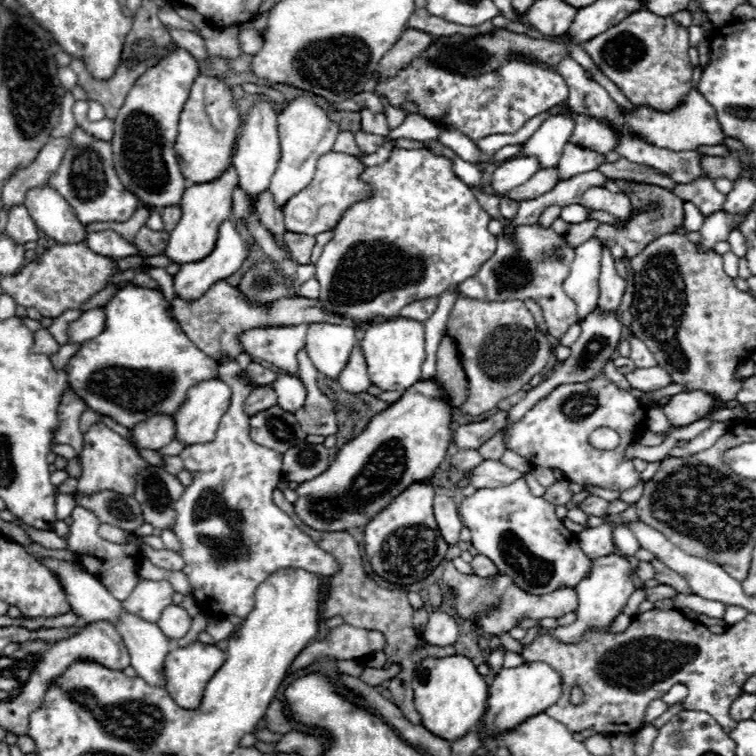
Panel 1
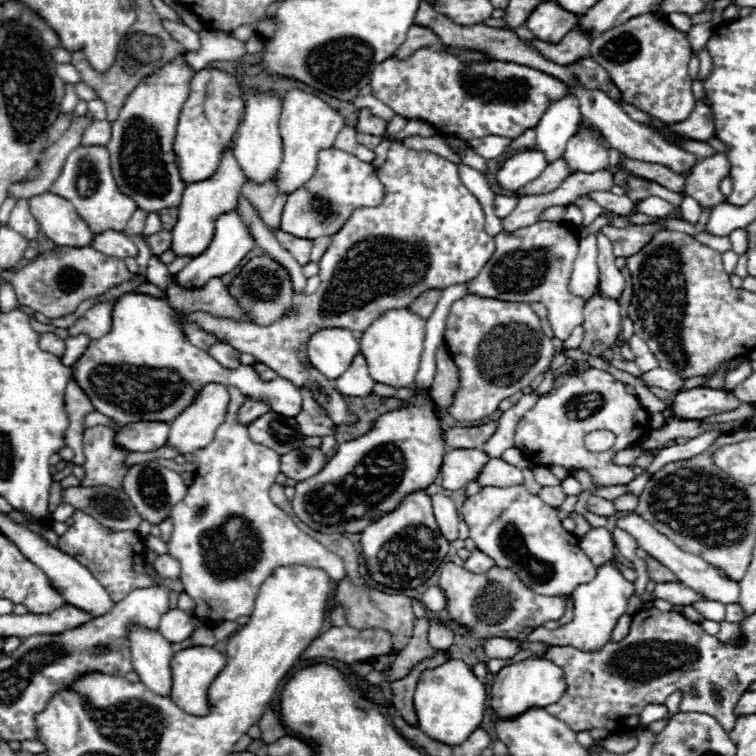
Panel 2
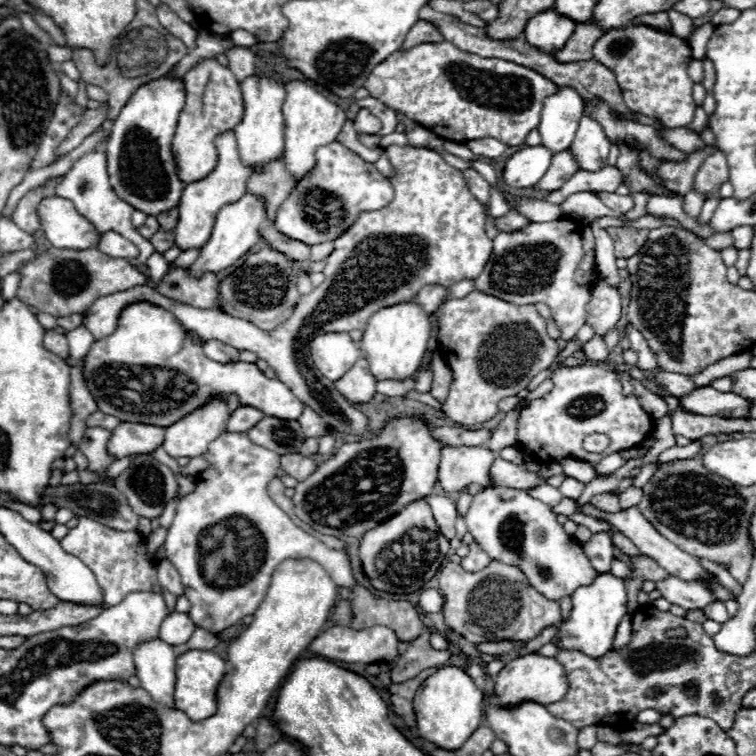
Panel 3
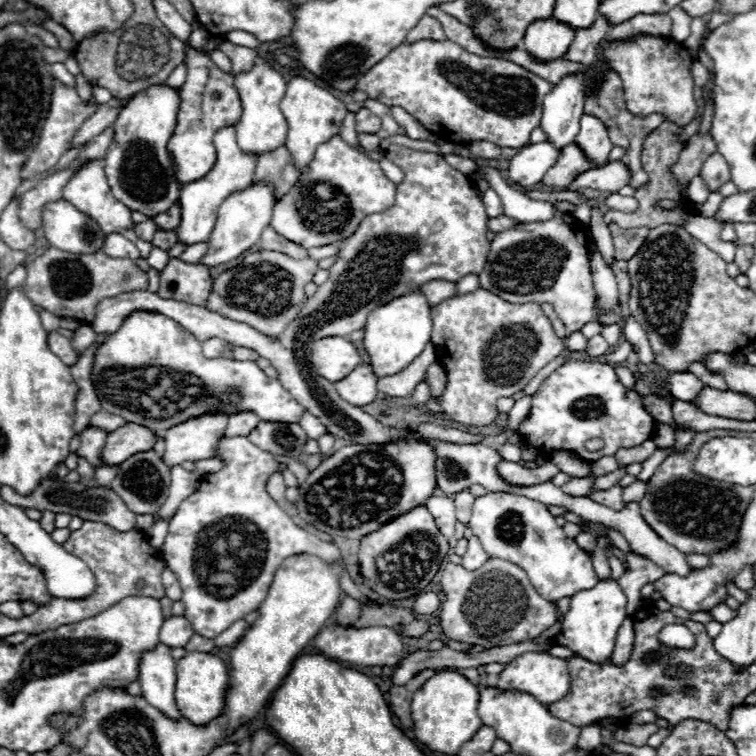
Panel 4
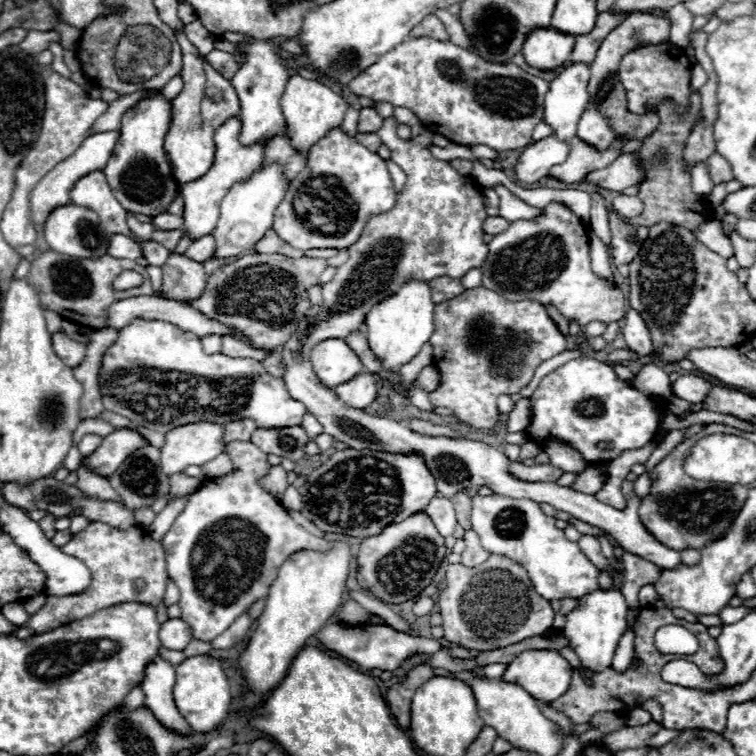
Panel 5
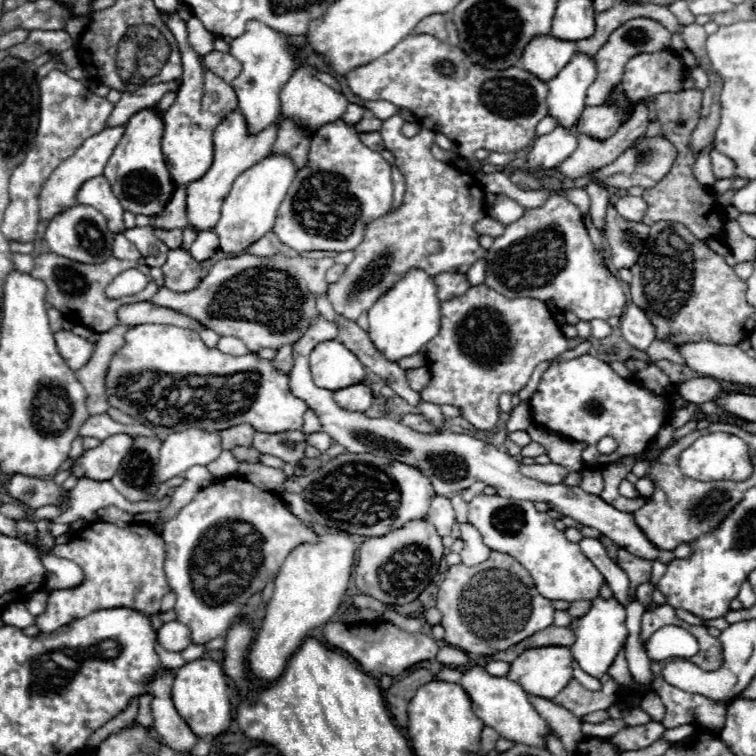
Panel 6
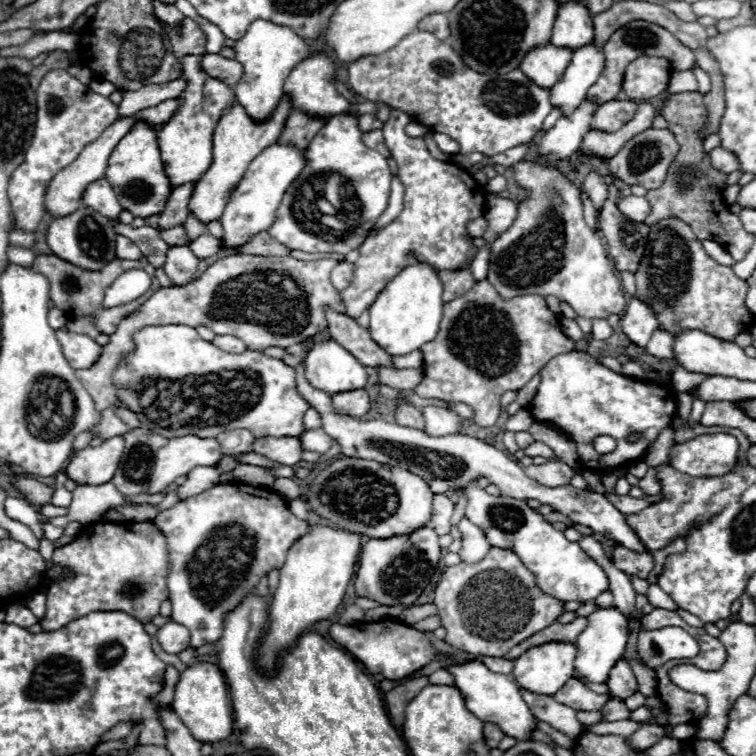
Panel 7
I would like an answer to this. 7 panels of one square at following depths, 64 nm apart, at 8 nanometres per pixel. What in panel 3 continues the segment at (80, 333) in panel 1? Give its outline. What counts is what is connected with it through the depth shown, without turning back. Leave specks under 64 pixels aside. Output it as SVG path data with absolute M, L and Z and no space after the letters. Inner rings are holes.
M386 148L386 156L396 170L396 176L390 178L394 202L380 212L360 214L358 222L354 222L342 238L334 240L334 252L326 258L326 280L316 286L312 294L298 300L294 314L278 326L278 330L258 330L258 326L222 314L220 310L202 310L174 302L148 286L134 290L150 292L126 290L98 298L82 324L100 340L116 330L118 318L128 304L148 302L160 306L172 312L186 332L196 332L204 340L222 340L236 350L250 350L266 360L278 380L282 380L302 404L318 412L332 432L370 438L374 432L368 432L368 418L346 402L332 382L314 366L306 366L312 338L328 332L364 330L376 310L412 300L426 284L452 286L464 278L478 278L492 254L492 240L486 236L486 210L468 190L460 170L444 162L440 154L424 148Z

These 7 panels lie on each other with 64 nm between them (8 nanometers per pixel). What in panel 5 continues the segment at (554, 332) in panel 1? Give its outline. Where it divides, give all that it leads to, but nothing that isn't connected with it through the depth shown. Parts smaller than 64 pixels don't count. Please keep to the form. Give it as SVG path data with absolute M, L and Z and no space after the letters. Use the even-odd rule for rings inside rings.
M550 202L544 208L542 216L538 216L534 220L512 222L508 226L508 230L494 236L494 240L488 244L490 252L486 256L486 262L482 264L482 286L490 288L514 302L516 300L538 300L542 304L552 304L558 308L558 312L566 320L578 320L580 326L586 326L592 320L600 320L604 324L620 320L626 312L626 298L616 284L608 284L606 280L598 278L592 272L590 232L593 232L590 230L590 226L582 222L570 210L570 206L566 206L564 202Z

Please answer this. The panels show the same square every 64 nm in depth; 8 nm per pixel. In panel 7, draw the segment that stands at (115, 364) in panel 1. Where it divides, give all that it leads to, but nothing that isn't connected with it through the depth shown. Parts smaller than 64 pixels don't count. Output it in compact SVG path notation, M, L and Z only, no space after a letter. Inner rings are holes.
M174 324L142 328L138 334L134 334L134 344L134 354L126 356L126 362L122 362L122 366L114 374L114 386L118 386L118 398L122 400L122 404L130 406L148 430L154 430L164 438L186 434L216 438L220 432L228 432L234 428L246 428L256 438L284 438L300 436L304 432L302 418L310 404L296 390L296 368L284 364L282 360L270 358L258 350L246 350L242 354L222 352L214 344L202 340L192 326Z

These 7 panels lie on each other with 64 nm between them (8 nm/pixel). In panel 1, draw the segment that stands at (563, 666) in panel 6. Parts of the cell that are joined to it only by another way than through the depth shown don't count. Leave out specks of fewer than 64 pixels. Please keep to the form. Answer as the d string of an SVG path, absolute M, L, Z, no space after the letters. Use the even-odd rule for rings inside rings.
M530 662L516 668L502 668L488 688L488 710L484 712L484 722L488 734L502 734L502 730L512 730L518 722L530 718L530 714L540 714L562 696L562 680L558 672L544 662Z

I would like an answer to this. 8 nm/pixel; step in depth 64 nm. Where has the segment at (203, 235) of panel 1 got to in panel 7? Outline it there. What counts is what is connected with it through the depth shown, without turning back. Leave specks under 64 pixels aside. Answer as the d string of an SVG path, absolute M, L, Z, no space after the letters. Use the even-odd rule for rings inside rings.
M286 94L280 98L276 110L272 112L272 116L266 122L252 120L240 104L234 104L226 110L226 114L218 120L218 126L214 130L214 148L212 148L214 160L212 160L212 166L198 180L198 186L194 188L194 198L190 198L190 212L196 214L200 222L208 224L208 222L218 220L222 216L222 212L224 212L224 208L230 200L232 190L238 186L238 182L244 176L244 172L248 170L250 162L266 146L274 144L280 138L290 110L292 110L292 102L290 102L290 96L286 96Z

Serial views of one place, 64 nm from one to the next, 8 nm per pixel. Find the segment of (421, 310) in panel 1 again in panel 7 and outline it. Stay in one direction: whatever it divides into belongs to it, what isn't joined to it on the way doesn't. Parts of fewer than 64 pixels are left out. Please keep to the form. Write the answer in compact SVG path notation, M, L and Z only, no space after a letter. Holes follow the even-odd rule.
M470 268L442 270L442 272L438 272L438 276L442 278L442 284L444 284L444 294L442 294L444 302L450 302L450 300L466 294L476 284Z

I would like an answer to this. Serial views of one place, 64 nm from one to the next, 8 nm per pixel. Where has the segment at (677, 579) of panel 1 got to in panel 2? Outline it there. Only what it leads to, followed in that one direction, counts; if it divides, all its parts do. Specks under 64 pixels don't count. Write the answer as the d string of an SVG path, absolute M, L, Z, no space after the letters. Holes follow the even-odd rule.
M646 558L644 562L646 562L646 570L648 570L650 580L654 580L654 582L672 582L672 580L676 580L676 576L670 570L666 570L660 562L656 562L654 558Z

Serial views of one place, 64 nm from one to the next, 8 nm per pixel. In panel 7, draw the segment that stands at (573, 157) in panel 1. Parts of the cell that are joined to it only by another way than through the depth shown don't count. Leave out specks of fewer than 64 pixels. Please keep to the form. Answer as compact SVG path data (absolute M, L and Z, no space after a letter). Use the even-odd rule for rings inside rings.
M610 100L598 108L592 128L614 132L626 122L630 122L636 110L638 110L638 104L634 100Z

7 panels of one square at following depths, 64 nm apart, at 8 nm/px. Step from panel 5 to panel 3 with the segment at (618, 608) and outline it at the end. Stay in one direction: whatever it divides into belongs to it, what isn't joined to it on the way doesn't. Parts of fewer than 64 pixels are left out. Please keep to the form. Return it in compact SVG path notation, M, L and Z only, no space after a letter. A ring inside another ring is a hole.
M600 574L590 586L582 586L572 594L570 618L560 624L560 632L554 636L552 642L558 648L578 650L590 658L600 658L608 650L612 650L616 628L626 614L626 590L622 578Z

